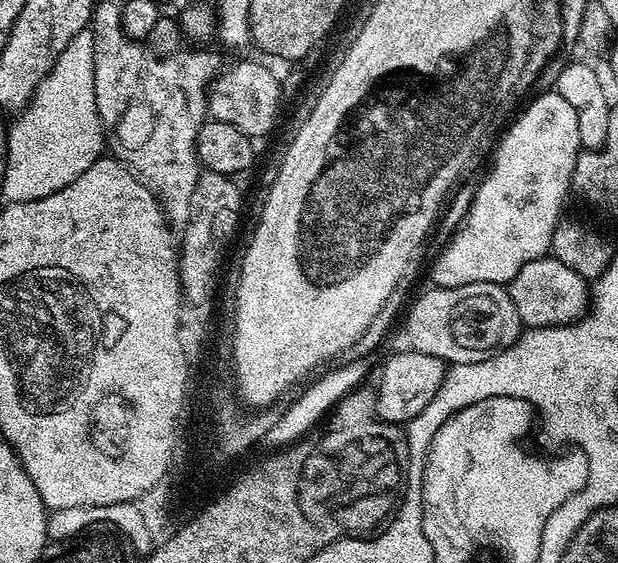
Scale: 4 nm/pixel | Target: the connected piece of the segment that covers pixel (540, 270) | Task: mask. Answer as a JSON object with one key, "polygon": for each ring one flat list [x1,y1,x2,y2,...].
{"polygon":[[552,257,527,261,507,284,507,290,511,301,515,301,522,324,529,329,576,323,591,307,590,284,575,269]]}

